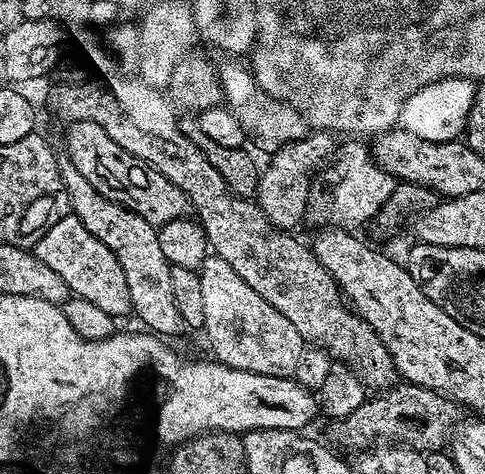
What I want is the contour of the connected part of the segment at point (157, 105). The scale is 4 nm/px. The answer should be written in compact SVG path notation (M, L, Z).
M128 75L117 76L108 77L105 81L89 79L80 85L57 84L57 89L52 93L52 105L56 108L57 115L64 123L98 123L98 127L102 127L102 131L106 131L106 135L110 135L110 139L118 143L118 147L130 151L130 155L142 159L151 169L174 183L174 187L178 187L178 191L188 197L191 212L196 212L195 220L204 229L211 252L226 259L226 263L230 263L230 267L234 267L234 271L238 271L238 275L242 275L242 279L250 283L250 287L254 287L254 291L258 291L258 295L262 295L262 299L266 299L266 303L270 303L274 311L282 311L282 315L286 315L286 319L294 323L304 342L325 349L329 357L349 365L369 390L387 391L397 384L398 374L390 359L390 351L386 351L374 327L370 327L370 323L363 321L355 309L345 304L335 279L322 267L315 252L309 246L307 249L298 238L292 237L296 235L291 232L273 229L255 200L237 197L229 191L226 179L218 175L218 171L210 164L210 159L206 159L206 155L202 155L202 151L198 151L198 147L194 147L194 143L190 143L190 139L182 135L177 110L161 90L150 87L139 79L131 81L132 77Z

